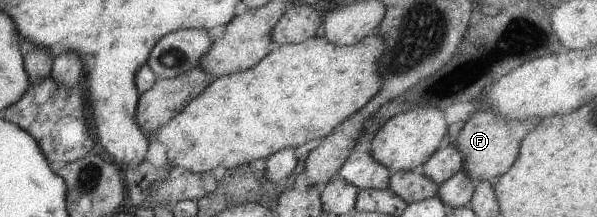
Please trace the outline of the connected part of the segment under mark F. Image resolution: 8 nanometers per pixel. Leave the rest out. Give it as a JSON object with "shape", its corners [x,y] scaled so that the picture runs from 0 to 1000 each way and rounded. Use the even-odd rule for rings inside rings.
{"shape":[[[797,507],[777,562],[764,631],[762,682],[774,719],[774,788],[796,843],[826,839],[861,751],[874,636],[903,548],[846,553],[819,507]]]}

